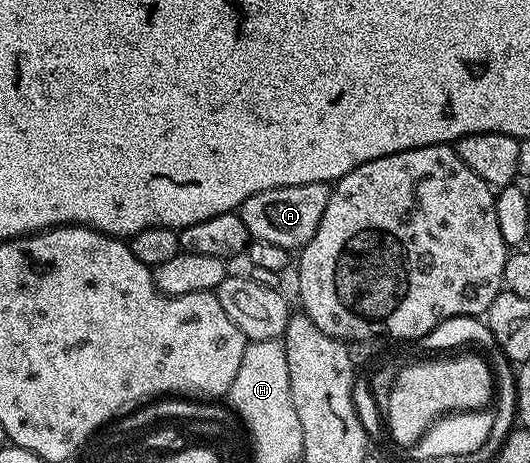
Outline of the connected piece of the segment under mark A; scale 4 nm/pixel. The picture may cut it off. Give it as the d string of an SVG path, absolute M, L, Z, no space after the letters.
M324 181L259 191L244 201L239 212L243 223L247 223L247 231L252 240L275 243L275 247L290 251L300 251L315 235L323 219L323 211L327 211L329 191L330 186Z

